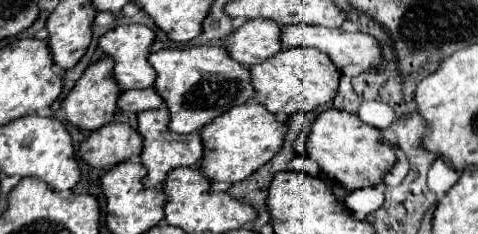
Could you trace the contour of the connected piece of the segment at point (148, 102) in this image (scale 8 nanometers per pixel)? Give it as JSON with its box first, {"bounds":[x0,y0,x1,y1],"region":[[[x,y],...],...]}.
{"bounds":[117,88,163,112],"region":[[[145,88],[145,90],[125,90],[121,92],[117,106],[121,110],[129,112],[143,112],[143,110],[153,110],[159,108],[163,100],[157,96],[155,88]]]}

